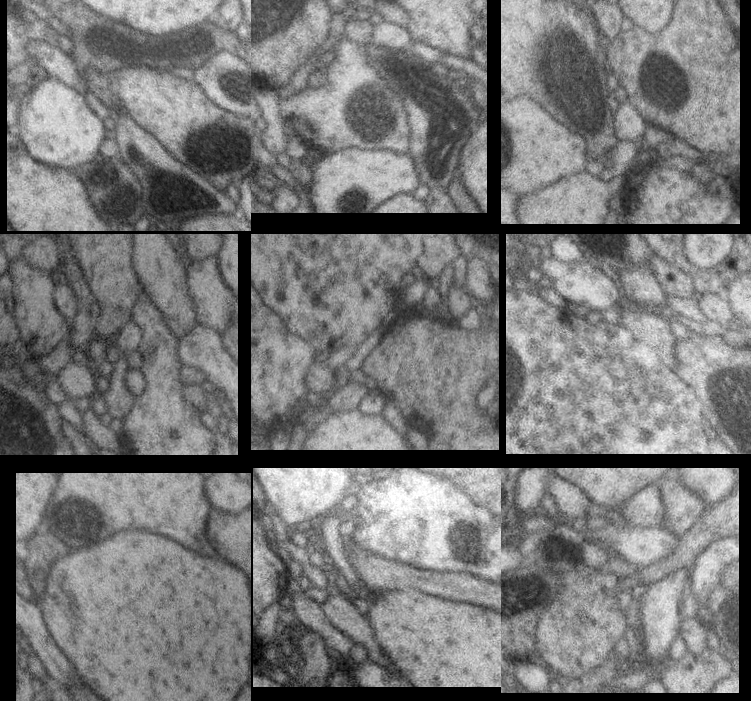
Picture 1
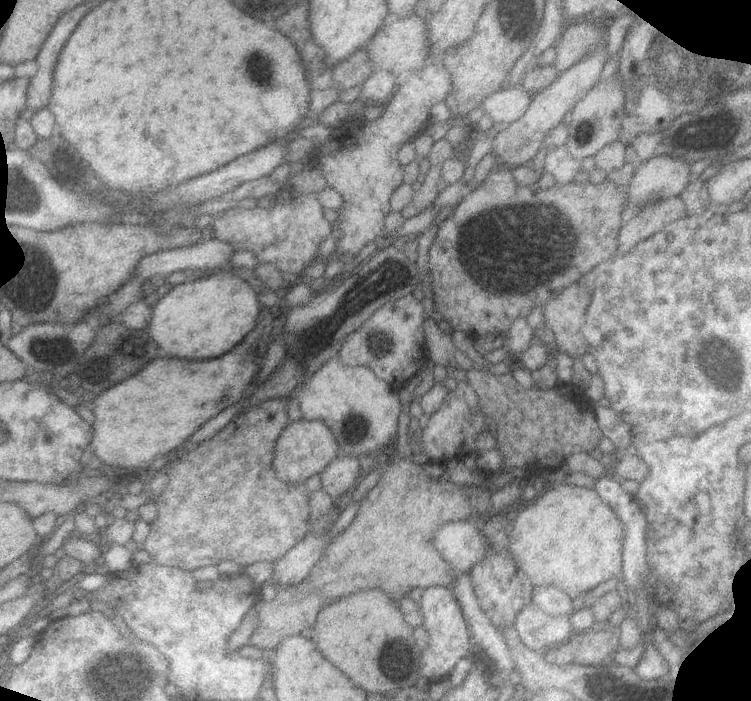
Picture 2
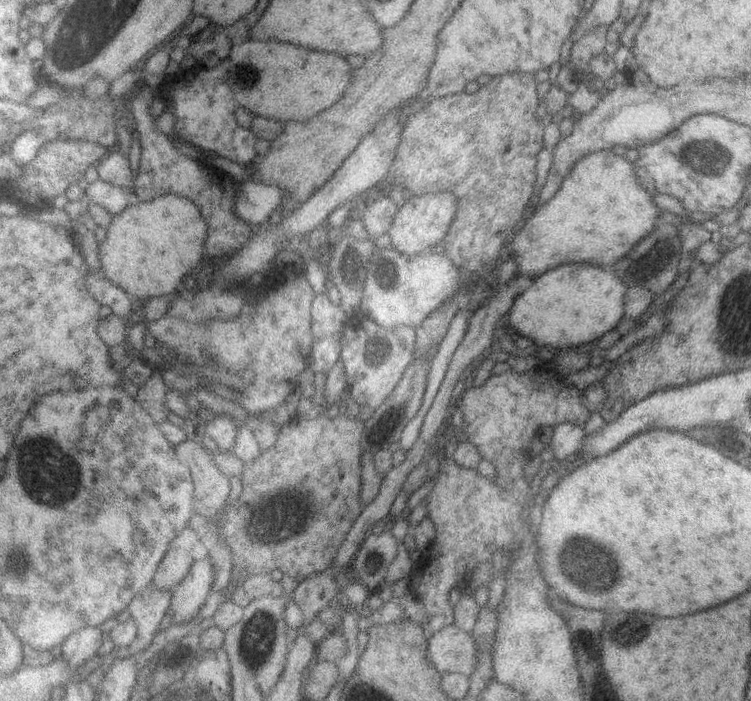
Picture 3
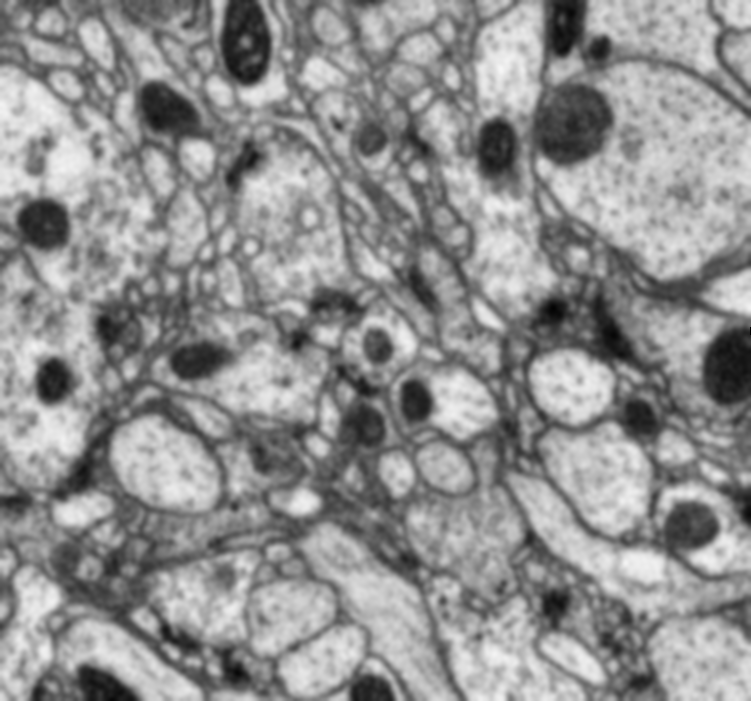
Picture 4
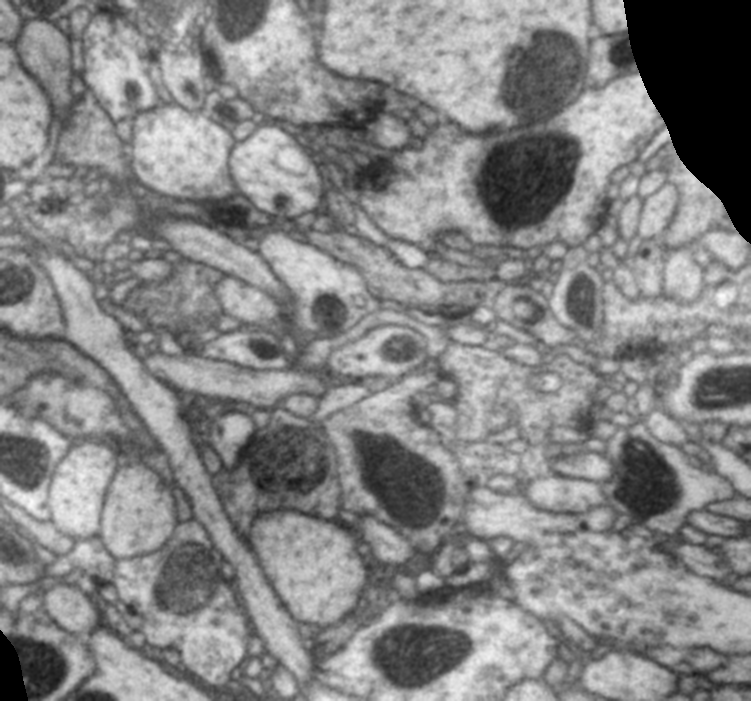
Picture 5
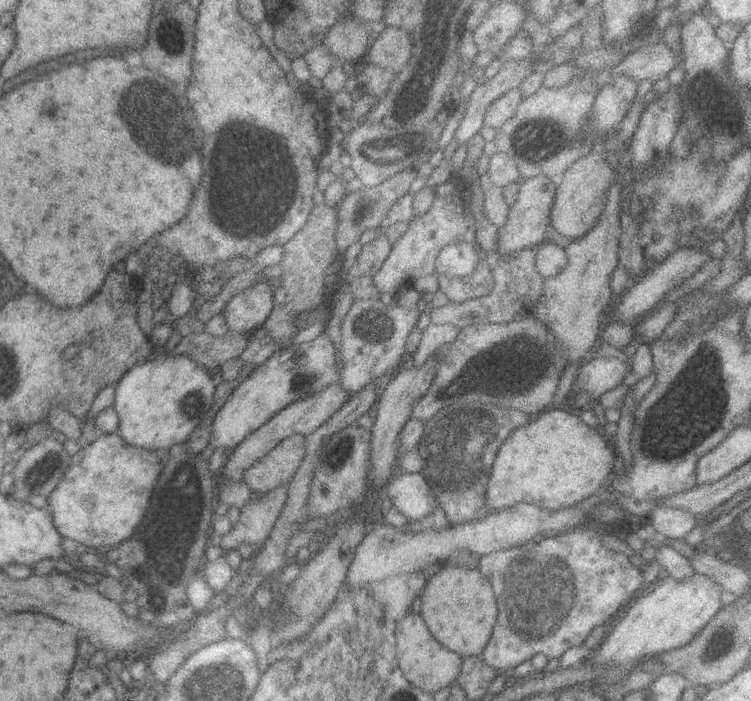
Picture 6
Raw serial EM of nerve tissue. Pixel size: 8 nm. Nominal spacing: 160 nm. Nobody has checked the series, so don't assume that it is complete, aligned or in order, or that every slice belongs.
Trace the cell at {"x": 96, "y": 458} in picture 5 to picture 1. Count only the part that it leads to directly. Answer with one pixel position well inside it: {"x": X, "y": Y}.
{"x": 566, "y": 217}

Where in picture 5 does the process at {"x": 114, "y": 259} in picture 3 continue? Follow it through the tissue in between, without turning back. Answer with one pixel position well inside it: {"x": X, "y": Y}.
{"x": 316, "y": 569}

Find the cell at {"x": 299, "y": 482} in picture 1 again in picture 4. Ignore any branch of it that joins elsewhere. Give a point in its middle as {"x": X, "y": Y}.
{"x": 603, "y": 471}

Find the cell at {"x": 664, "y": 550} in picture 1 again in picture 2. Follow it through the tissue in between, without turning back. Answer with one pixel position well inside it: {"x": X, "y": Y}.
{"x": 540, "y": 631}

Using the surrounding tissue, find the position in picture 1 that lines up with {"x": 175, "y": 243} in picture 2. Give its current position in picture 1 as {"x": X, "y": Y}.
{"x": 104, "y": 69}

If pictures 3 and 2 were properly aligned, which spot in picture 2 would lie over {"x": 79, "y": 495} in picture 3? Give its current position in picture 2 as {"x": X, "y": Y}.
{"x": 700, "y": 325}

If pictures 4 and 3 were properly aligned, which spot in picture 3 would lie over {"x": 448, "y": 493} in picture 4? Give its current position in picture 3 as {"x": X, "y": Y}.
{"x": 442, "y": 197}

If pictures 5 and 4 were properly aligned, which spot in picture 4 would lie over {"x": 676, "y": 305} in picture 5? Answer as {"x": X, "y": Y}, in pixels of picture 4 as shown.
{"x": 326, "y": 46}

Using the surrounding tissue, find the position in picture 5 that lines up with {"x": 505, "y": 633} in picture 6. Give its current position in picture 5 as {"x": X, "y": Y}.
{"x": 136, "y": 569}

